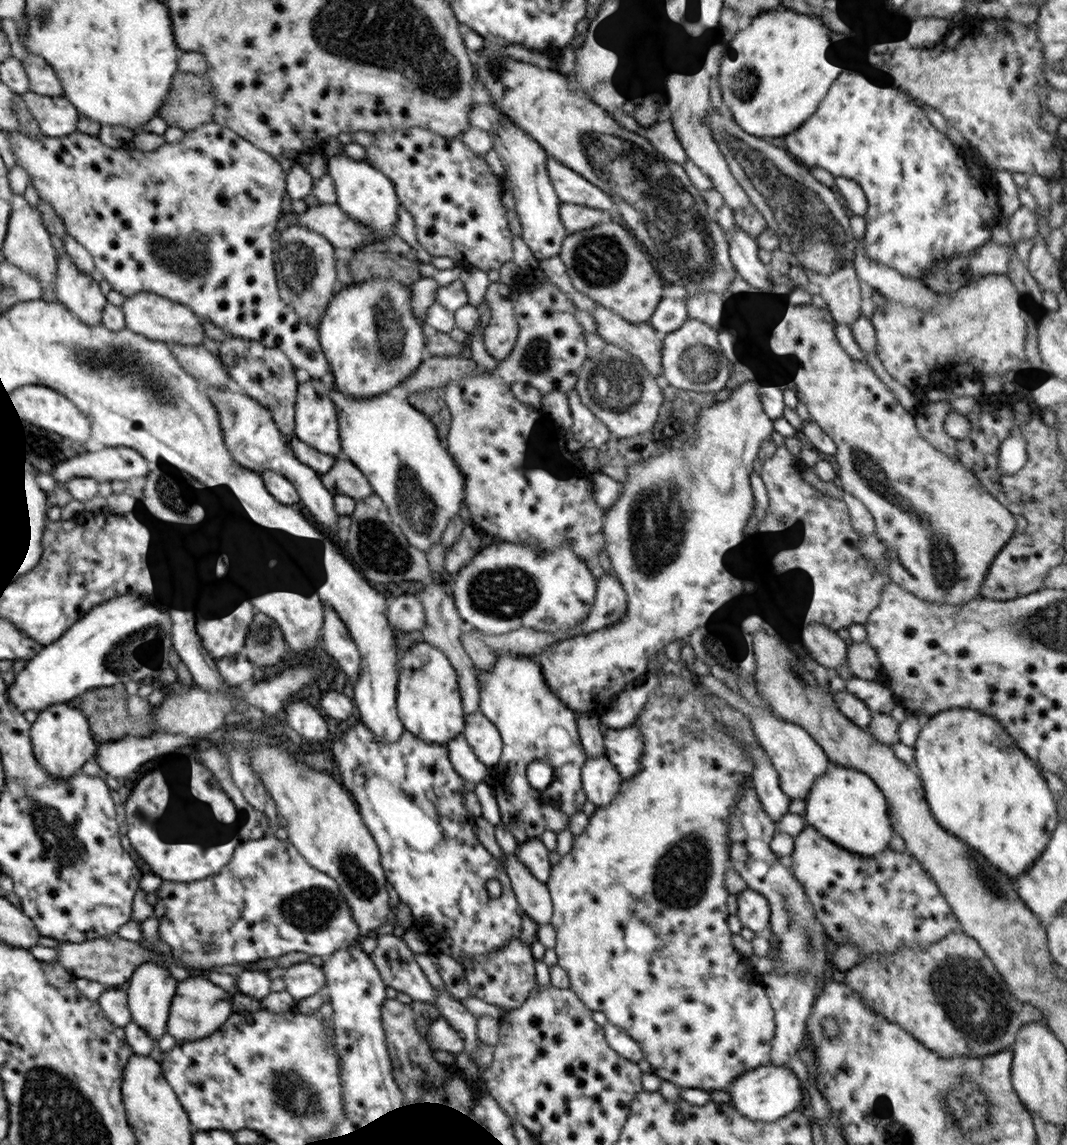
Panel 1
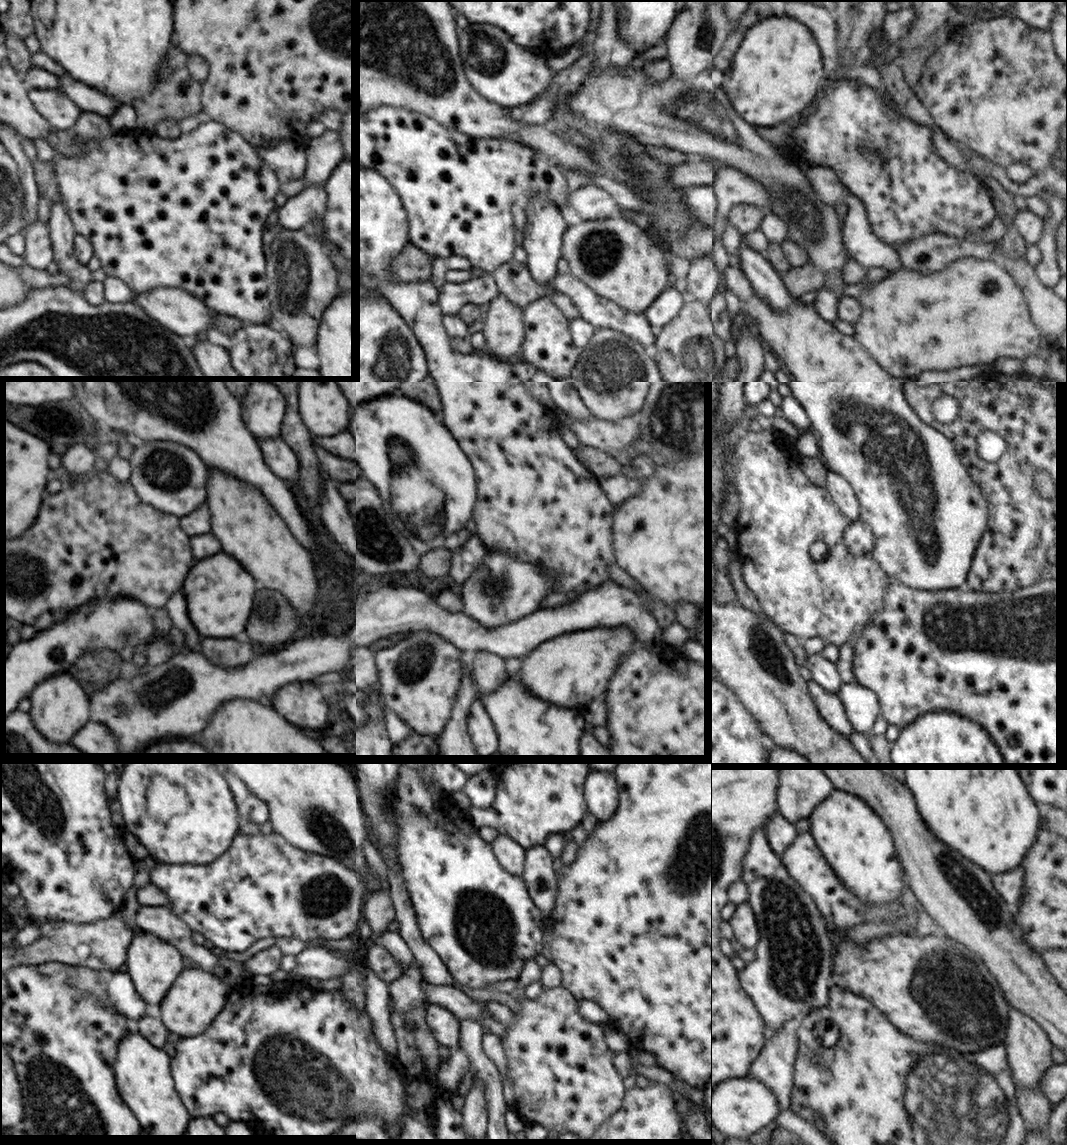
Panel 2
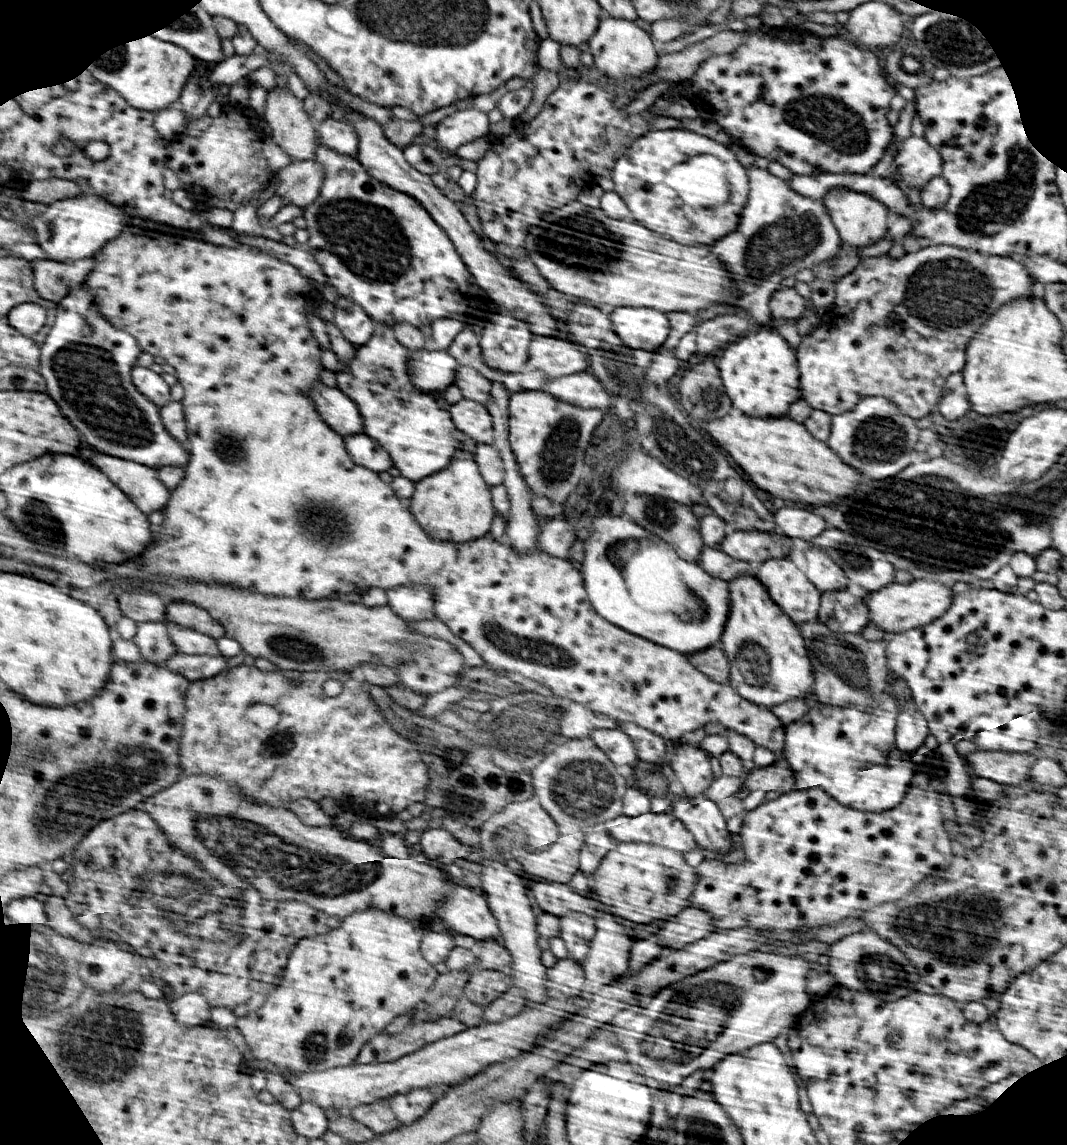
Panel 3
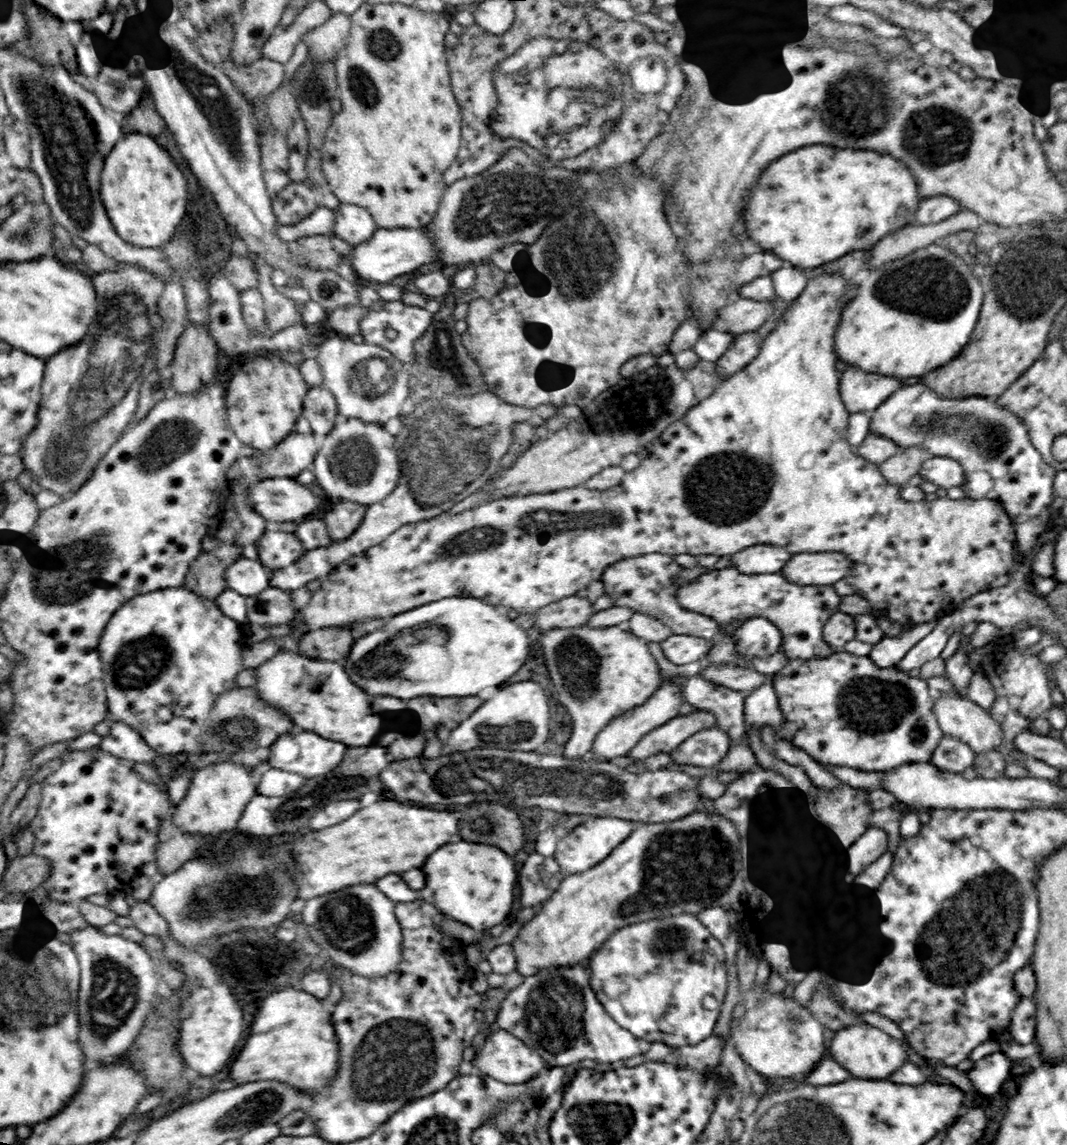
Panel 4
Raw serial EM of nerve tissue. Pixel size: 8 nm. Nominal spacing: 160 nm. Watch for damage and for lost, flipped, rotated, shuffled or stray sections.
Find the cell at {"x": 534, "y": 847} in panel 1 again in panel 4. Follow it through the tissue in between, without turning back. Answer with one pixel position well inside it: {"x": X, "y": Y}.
{"x": 839, "y": 629}

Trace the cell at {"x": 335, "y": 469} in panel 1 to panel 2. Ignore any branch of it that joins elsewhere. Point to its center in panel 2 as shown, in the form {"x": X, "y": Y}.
{"x": 346, "y": 471}

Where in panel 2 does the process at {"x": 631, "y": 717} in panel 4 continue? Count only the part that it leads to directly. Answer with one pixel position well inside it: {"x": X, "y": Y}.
{"x": 357, "y": 667}

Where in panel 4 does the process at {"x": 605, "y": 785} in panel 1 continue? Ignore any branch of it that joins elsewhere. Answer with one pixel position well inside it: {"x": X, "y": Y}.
{"x": 804, "y": 568}

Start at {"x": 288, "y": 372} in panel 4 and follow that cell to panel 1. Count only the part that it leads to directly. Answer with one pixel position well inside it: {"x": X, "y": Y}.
{"x": 603, "y": 262}

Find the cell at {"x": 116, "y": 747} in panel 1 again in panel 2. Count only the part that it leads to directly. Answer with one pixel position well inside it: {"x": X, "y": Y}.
{"x": 97, "y": 740}

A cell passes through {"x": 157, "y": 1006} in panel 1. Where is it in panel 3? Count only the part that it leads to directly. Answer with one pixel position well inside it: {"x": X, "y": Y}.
{"x": 619, "y": 48}

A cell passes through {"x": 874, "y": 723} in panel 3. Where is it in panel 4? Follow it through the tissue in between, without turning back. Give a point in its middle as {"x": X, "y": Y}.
{"x": 169, "y": 654}

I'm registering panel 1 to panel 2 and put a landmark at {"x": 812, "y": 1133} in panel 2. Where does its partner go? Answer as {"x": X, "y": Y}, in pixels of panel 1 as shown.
{"x": 816, "y": 1125}

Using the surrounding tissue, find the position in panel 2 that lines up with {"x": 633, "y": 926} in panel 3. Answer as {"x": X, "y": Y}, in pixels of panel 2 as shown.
{"x": 659, "y": 228}

